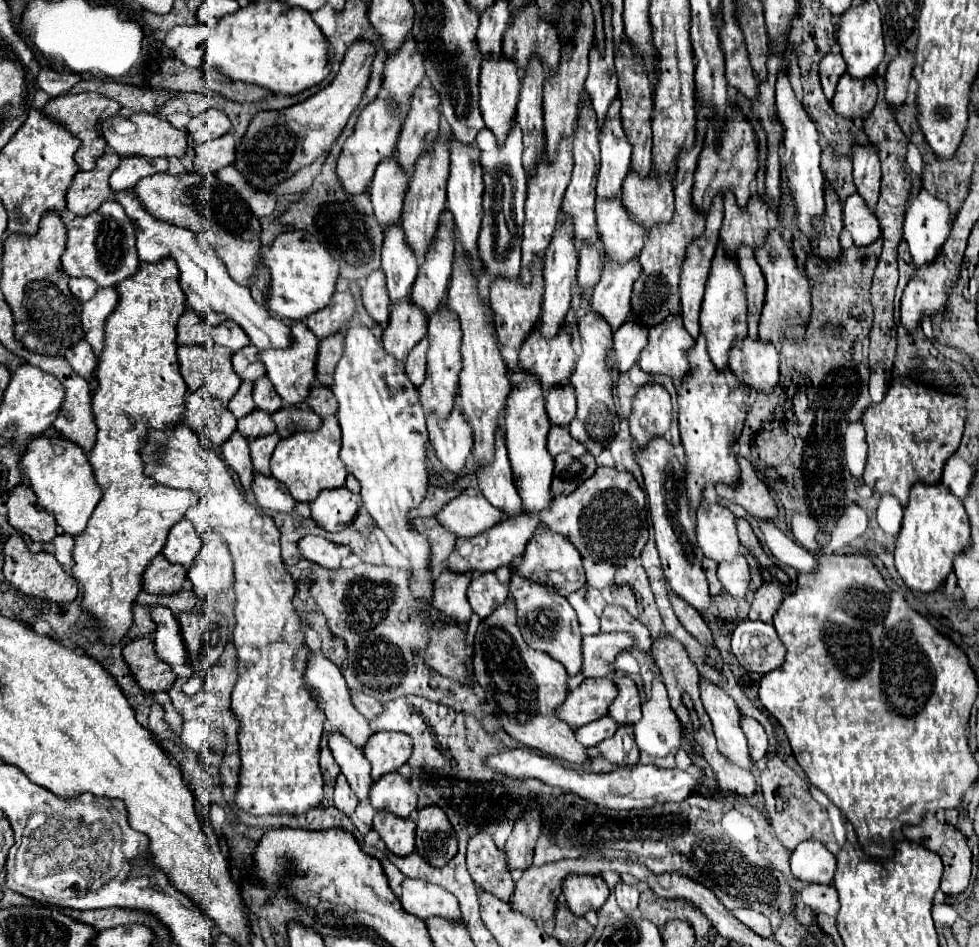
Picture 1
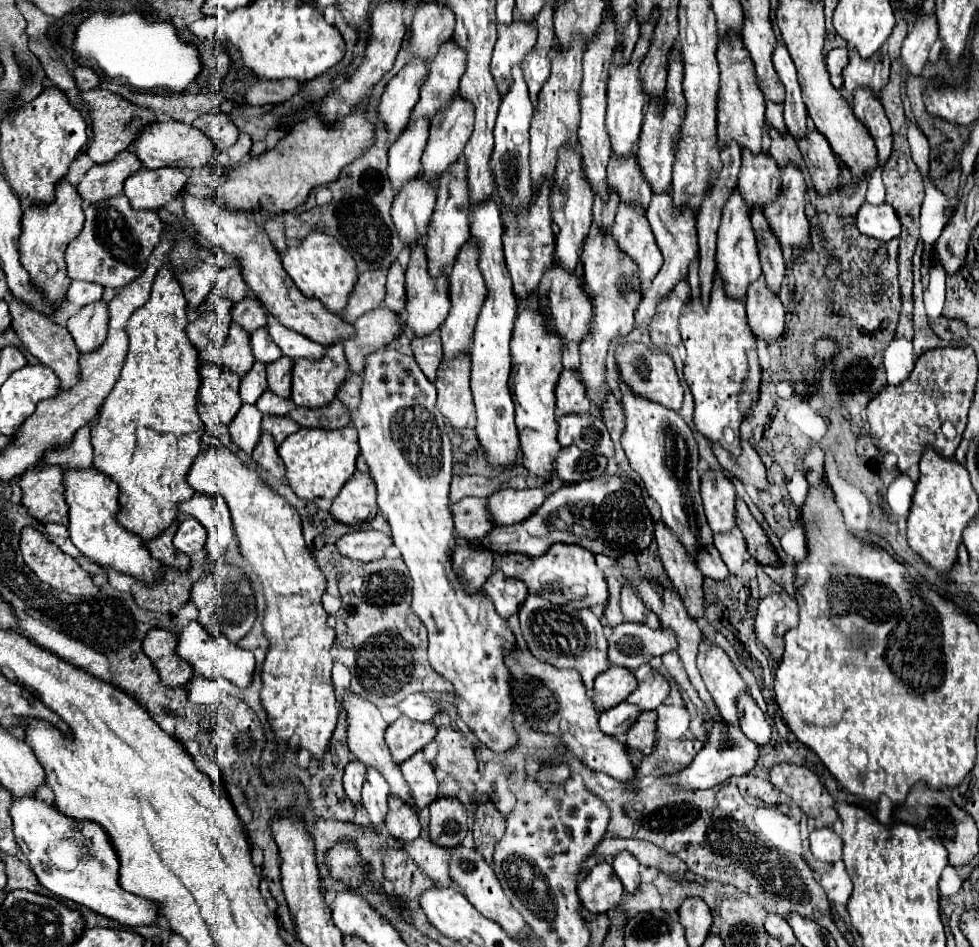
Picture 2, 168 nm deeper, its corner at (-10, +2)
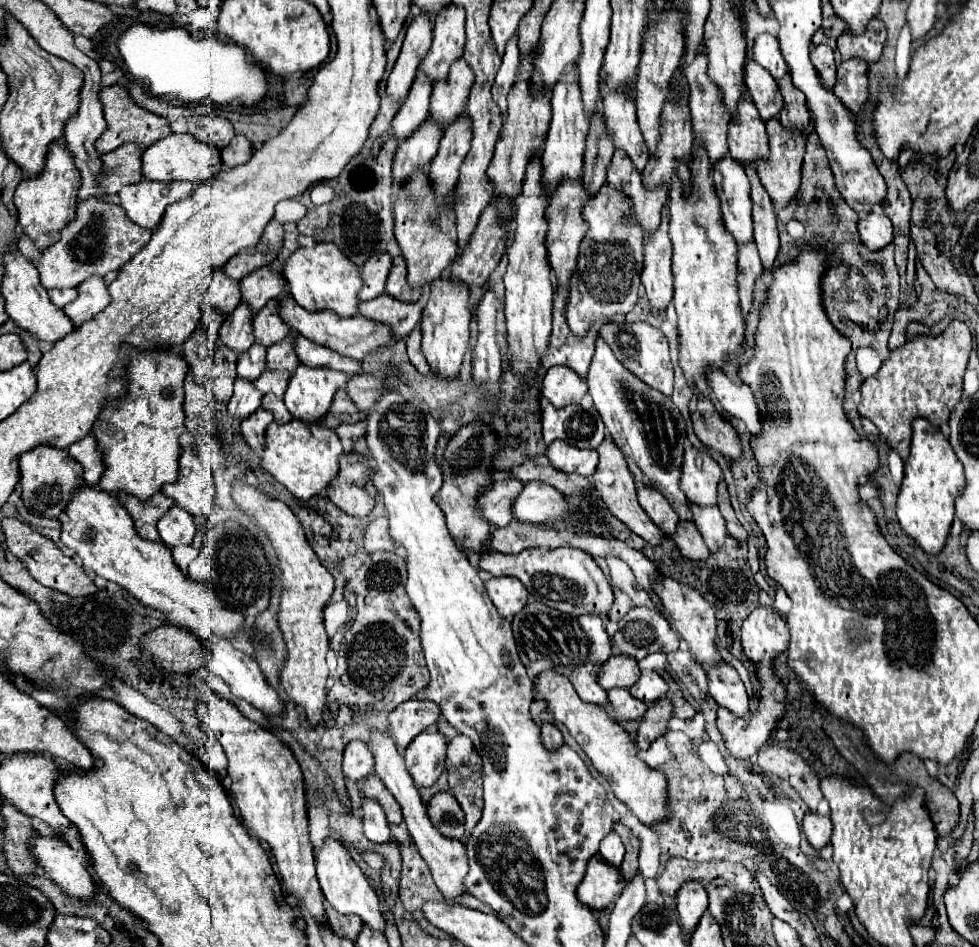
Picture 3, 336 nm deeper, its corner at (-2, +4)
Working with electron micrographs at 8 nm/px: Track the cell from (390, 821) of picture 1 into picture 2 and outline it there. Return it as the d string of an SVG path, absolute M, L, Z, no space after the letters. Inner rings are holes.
M388 798L388 814L386 814L386 828L390 836L398 838L400 842L414 842L420 832L422 824L418 814L400 798Z

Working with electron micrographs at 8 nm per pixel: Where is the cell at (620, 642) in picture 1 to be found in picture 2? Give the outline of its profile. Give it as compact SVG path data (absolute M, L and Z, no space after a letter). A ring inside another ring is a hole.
M624 622L612 630L608 638L608 660L614 666L636 670L654 656L664 656L676 648L672 630L652 630L644 624Z

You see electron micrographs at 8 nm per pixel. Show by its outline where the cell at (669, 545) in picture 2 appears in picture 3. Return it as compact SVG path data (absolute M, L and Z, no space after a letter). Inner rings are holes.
M640 486L638 502L646 510L646 514L654 520L654 524L664 532L664 536L670 538L670 534L676 530L678 516L676 516L676 512L672 512L672 506L668 504L668 500L664 500L664 496L660 496L660 492Z

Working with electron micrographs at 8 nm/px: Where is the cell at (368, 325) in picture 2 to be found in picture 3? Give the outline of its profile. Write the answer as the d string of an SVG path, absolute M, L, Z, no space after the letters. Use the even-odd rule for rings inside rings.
M382 294L380 298L372 298L372 300L362 302L360 304L360 314L392 326L392 332L396 334L394 340L402 340L420 322L422 302L400 304L400 300L392 300L392 296Z

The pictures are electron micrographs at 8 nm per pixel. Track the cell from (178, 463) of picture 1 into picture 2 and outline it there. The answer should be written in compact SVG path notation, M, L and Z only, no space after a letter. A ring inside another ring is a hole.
M208 446L208 450L200 452L186 476L186 482L198 492L208 496L222 496L230 508L234 532L238 538L240 554L250 562L254 574L262 584L262 594L266 598L266 612L262 620L264 636L268 640L268 654L262 666L262 688L260 688L260 704L268 714L270 728L274 732L274 742L278 746L278 754L286 754L290 750L308 750L312 758L320 760L330 744L330 736L336 728L336 720L340 714L340 706L336 704L334 690L330 684L332 656L330 648L334 642L334 630L326 624L328 614L322 608L322 594L326 590L326 580L316 566L310 550L306 548L302 536L300 514L278 494L274 494L260 476L248 470L238 456L234 456L224 446Z

